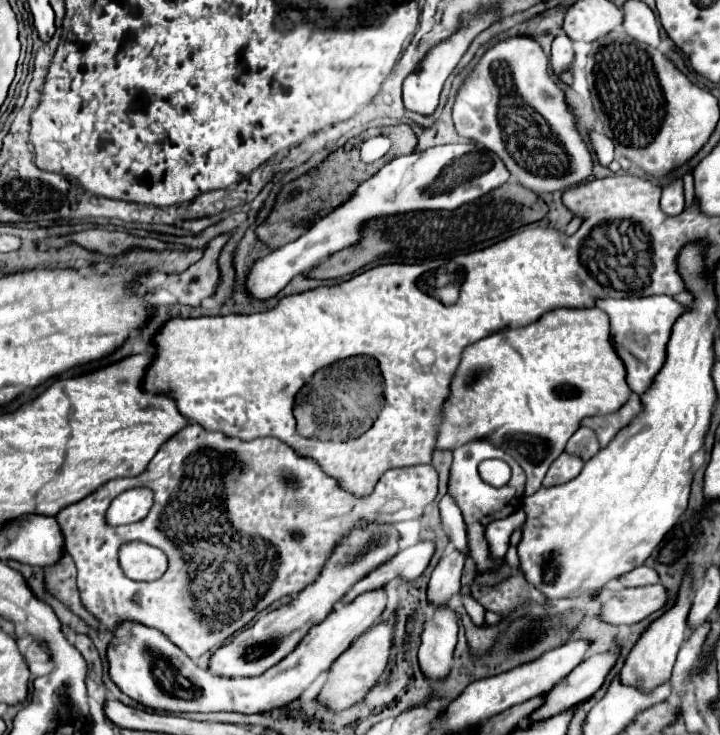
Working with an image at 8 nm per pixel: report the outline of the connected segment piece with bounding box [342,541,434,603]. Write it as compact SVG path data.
M420 541L420 543L400 551L396 557L392 557L390 561L386 561L384 565L374 569L374 573L366 575L362 581L358 581L358 585L354 585L354 589L350 589L350 593L346 593L346 597L342 601L350 603L360 593L380 589L396 575L402 575L404 579L416 579L426 569L432 553L434 553L434 545L430 541Z

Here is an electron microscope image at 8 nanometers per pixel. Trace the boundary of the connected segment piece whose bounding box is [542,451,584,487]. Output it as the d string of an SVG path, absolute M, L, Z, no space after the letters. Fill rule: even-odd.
M564 451L564 453L562 453L562 455L560 455L552 465L550 465L550 469L548 469L548 473L546 473L542 485L544 485L544 487L562 485L562 483L574 479L574 477L580 473L582 465L584 465L582 457Z

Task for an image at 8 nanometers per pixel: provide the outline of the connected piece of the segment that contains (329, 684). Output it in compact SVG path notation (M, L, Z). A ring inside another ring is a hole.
M392 619L384 621L382 625L374 625L366 635L362 635L346 653L342 653L336 663L332 665L330 677L326 681L326 685L322 687L318 699L324 701L330 709L334 711L342 711L348 709L352 705L356 705L358 701L362 701L362 697L366 695L366 691L378 681L380 673L386 667L388 661L388 651L390 651L390 633L392 633Z

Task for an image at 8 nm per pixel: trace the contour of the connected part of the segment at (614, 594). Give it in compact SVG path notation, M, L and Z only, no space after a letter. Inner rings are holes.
M660 583L620 591L604 589L596 597L602 609L598 617L610 625L638 623L654 611L662 609L662 605L666 603L666 591Z

